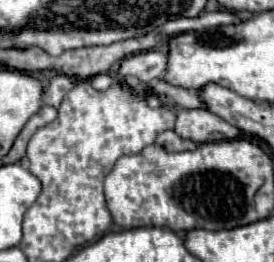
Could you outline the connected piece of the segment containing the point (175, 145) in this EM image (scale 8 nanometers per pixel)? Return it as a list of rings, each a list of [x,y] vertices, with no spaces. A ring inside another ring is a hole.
[[[165,130],[157,136],[157,144],[161,144],[165,150],[169,152],[181,152],[181,150],[195,150],[197,144],[191,140],[183,140],[181,136],[177,136],[175,130]]]

